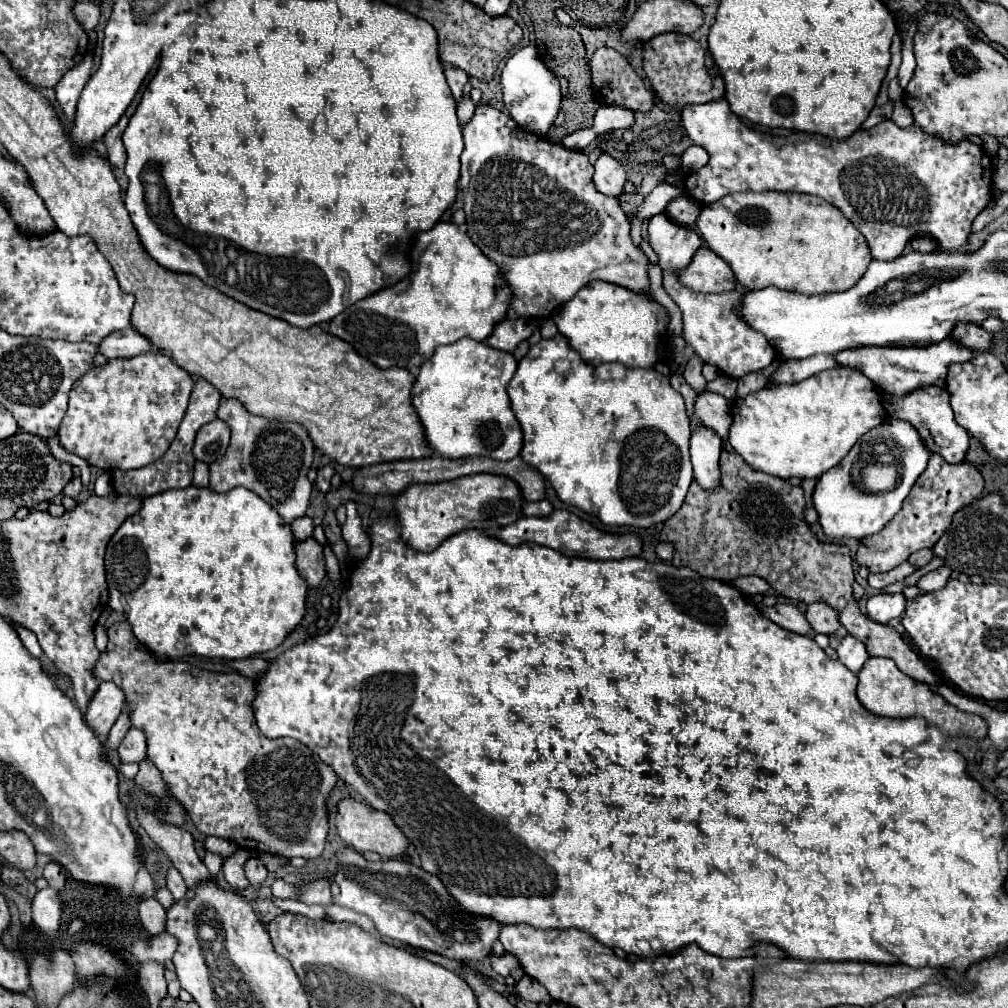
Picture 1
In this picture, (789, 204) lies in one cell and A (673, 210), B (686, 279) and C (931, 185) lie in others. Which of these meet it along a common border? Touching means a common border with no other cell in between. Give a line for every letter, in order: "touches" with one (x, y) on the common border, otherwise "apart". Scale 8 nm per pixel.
A: touches (697, 217)
B: touches (723, 261)
C: touches (839, 211)

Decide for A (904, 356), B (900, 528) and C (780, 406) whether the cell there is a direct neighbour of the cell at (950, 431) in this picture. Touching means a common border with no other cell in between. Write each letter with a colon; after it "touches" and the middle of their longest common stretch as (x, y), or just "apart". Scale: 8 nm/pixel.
A: touches (913, 391)
B: touches (945, 459)
C: touches (884, 404)

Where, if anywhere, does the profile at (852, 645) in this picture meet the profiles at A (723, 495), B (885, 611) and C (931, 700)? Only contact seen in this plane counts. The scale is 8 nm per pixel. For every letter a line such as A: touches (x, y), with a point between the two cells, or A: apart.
A: touches (862, 642)
B: apart
C: touches (862, 665)

